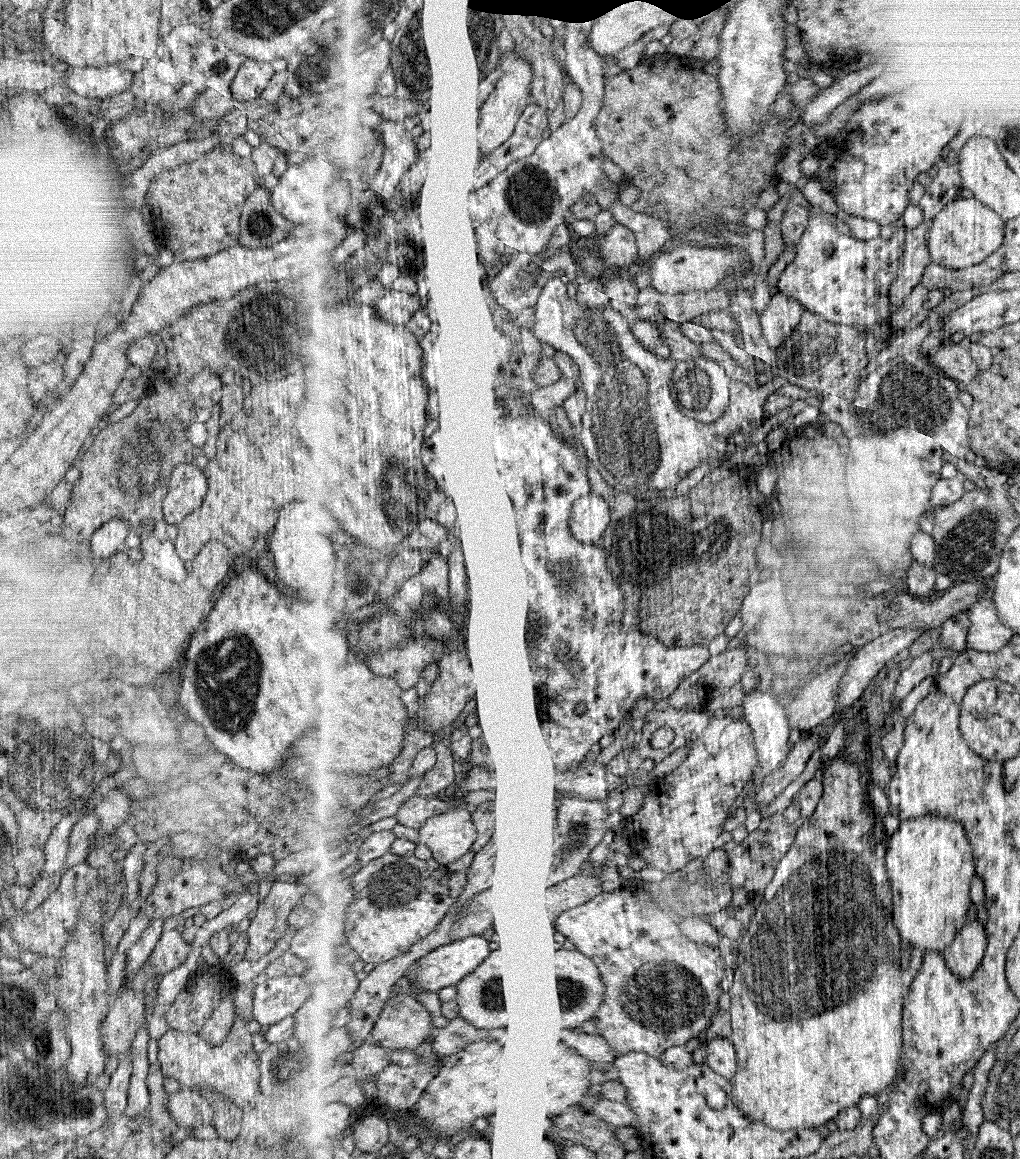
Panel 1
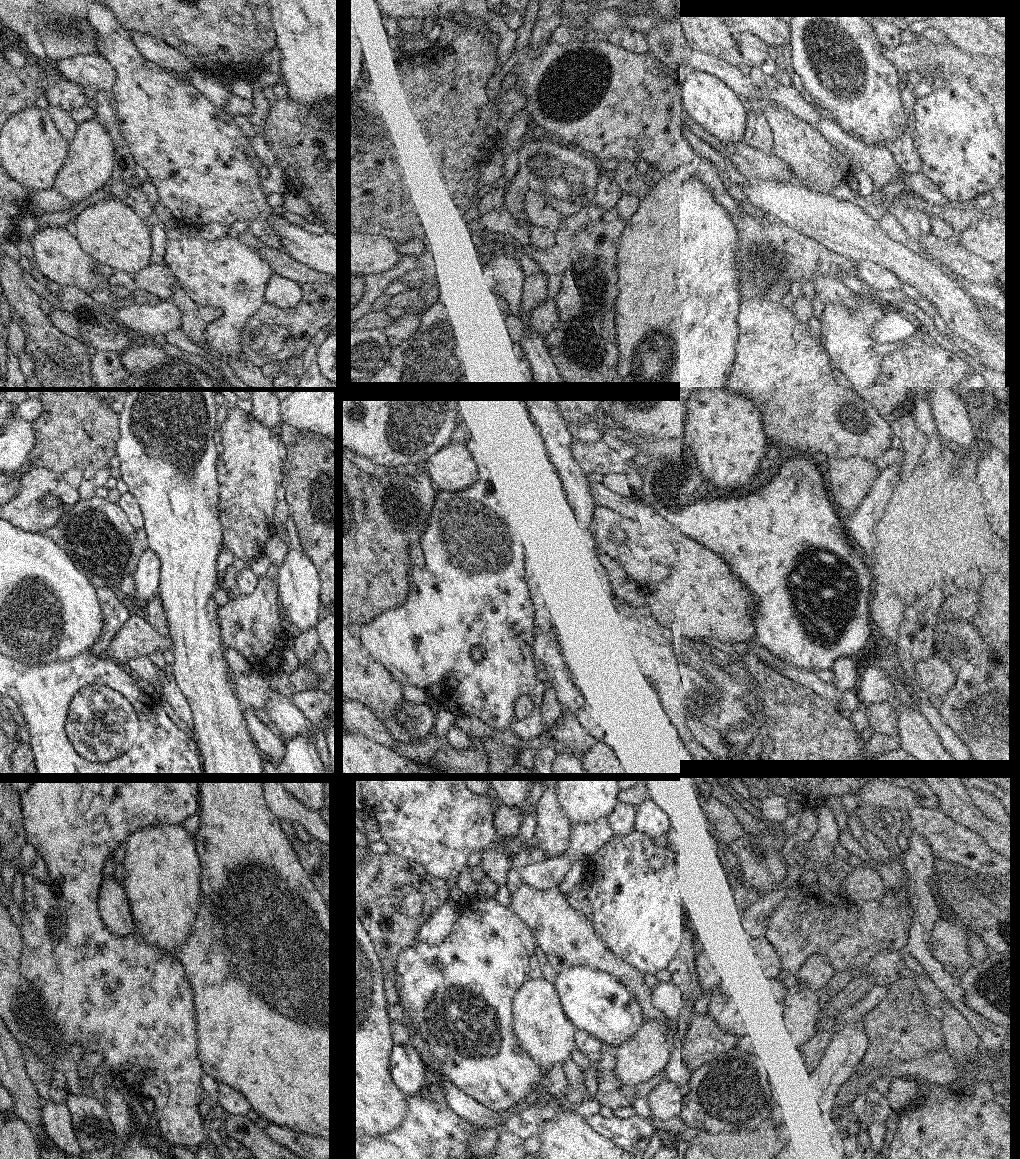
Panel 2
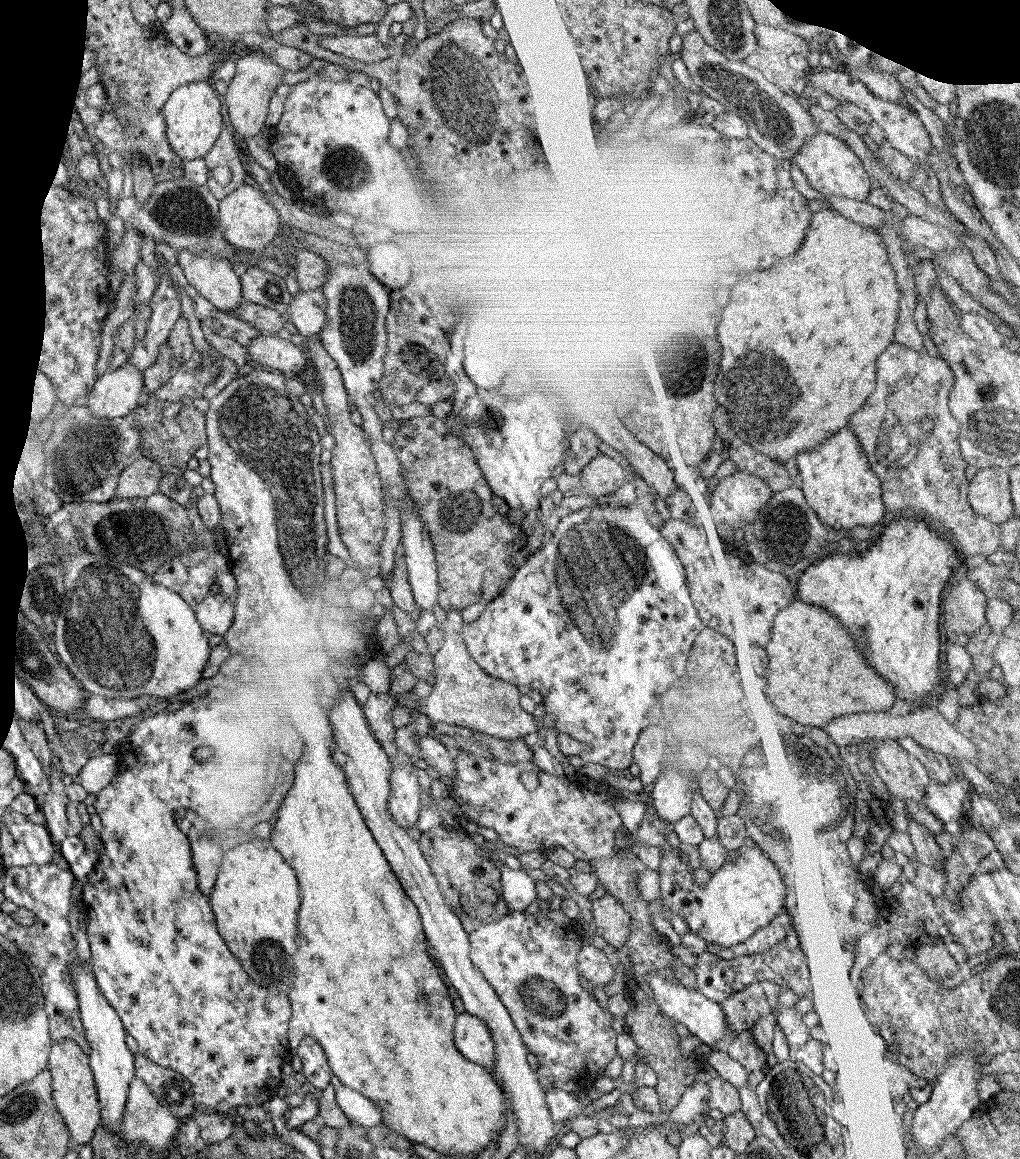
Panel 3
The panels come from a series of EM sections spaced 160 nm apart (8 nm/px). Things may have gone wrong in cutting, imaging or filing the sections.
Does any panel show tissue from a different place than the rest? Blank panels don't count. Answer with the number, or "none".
none

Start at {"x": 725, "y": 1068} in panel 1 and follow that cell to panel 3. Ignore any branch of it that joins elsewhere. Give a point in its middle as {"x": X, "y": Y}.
{"x": 473, "y": 1039}

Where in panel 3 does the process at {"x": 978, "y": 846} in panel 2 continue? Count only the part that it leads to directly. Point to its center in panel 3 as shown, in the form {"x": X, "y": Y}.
{"x": 907, "y": 916}

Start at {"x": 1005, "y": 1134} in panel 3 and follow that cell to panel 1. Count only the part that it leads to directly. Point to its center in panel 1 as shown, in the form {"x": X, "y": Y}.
{"x": 142, "y": 1151}

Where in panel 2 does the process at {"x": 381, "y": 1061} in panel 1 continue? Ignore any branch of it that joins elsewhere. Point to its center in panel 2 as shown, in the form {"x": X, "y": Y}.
{"x": 665, "y": 1100}

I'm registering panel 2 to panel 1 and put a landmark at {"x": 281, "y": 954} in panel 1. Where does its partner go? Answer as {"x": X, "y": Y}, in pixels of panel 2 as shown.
{"x": 747, "y": 907}

